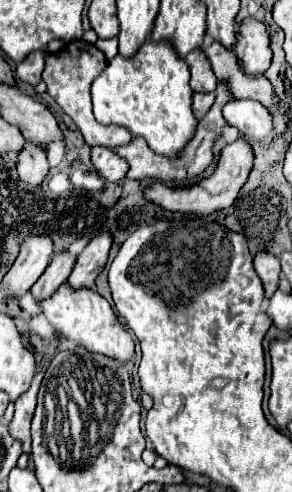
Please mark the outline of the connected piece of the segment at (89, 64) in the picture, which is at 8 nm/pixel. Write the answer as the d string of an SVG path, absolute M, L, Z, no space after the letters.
M76 39L76 41L70 41L58 53L50 53L48 49L44 49L44 55L46 55L46 67L44 67L42 79L48 85L48 95L54 97L54 101L64 109L64 113L74 119L74 123L82 131L86 143L90 147L102 145L102 147L108 147L108 149L116 149L116 147L128 143L132 139L132 133L128 129L124 129L120 125L100 125L96 121L94 113L92 113L90 85L100 75L100 71L104 69L104 65L108 63L106 57L104 57L104 53L98 51L96 45L90 45L84 39Z

